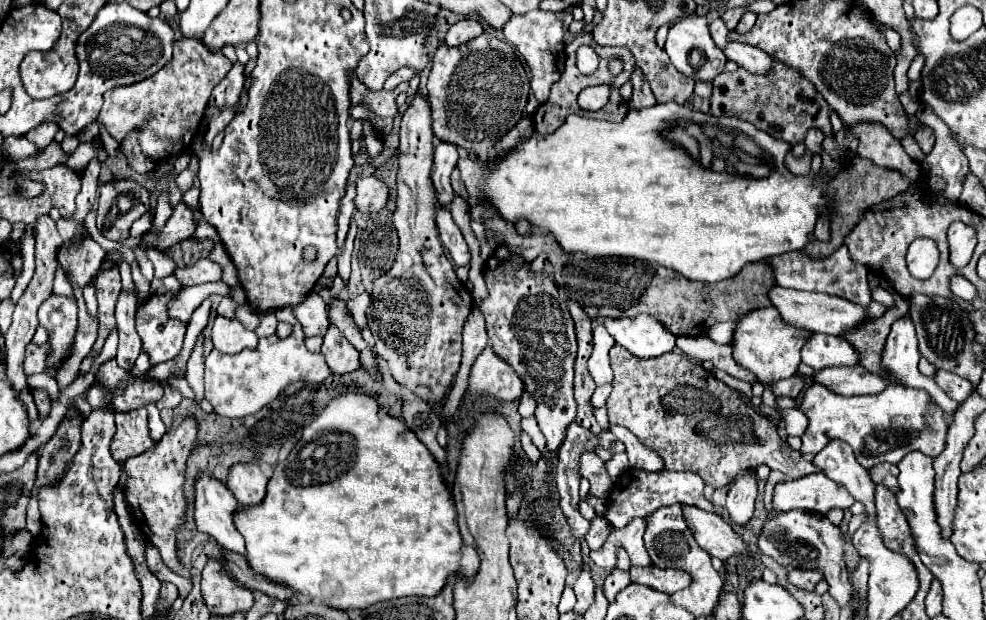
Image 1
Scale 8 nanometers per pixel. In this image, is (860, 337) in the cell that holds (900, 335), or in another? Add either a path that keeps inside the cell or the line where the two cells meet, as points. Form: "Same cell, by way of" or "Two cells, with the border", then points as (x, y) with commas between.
Two cells, with the border (889, 379), (888, 373), (881, 366), (882, 351), (894, 321), (907, 316)

